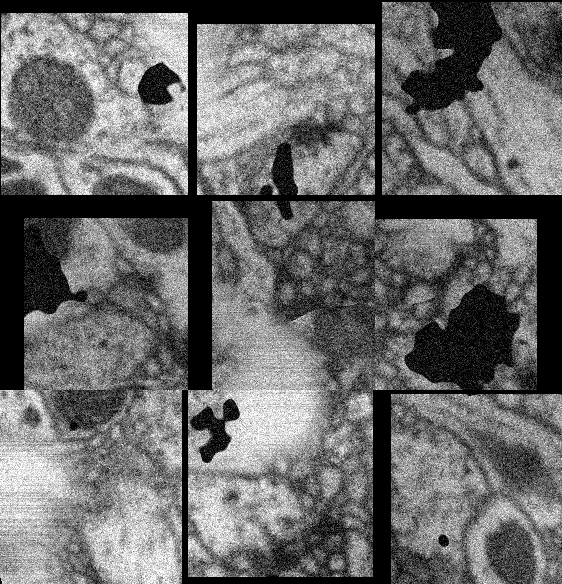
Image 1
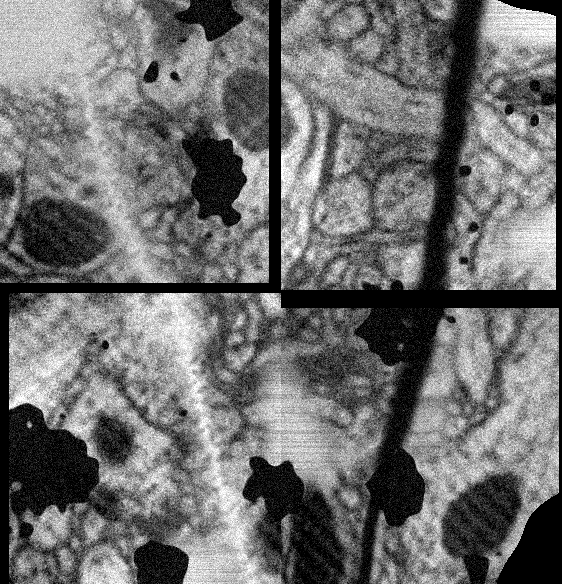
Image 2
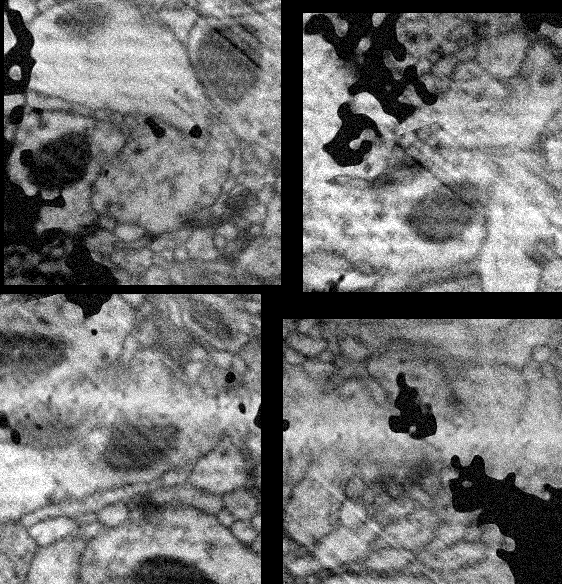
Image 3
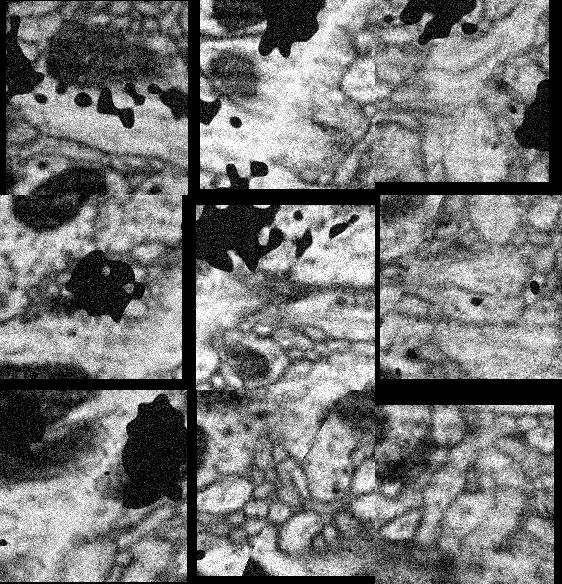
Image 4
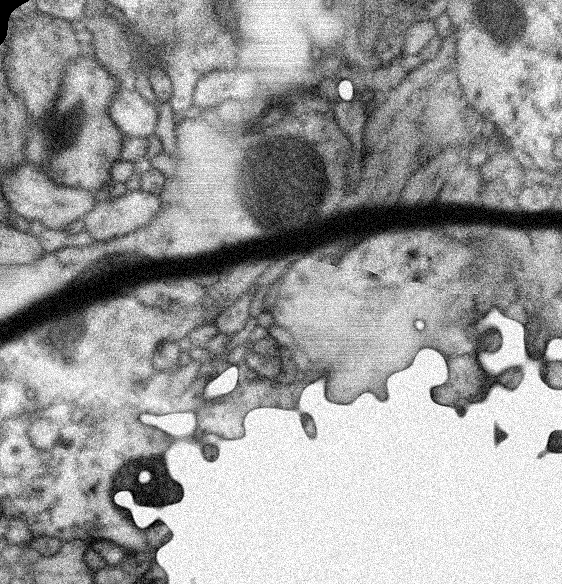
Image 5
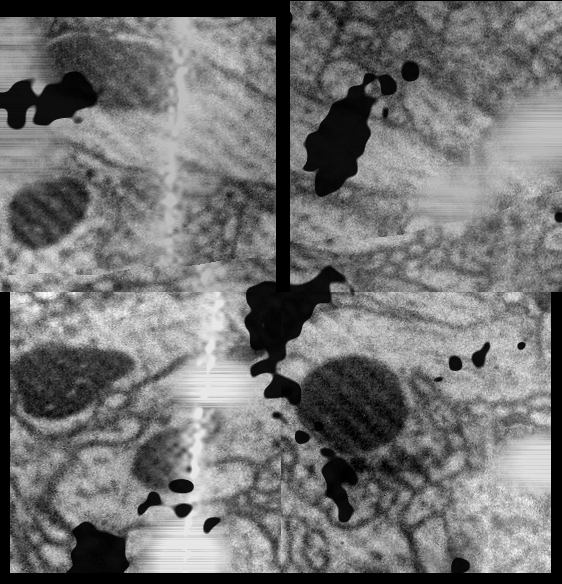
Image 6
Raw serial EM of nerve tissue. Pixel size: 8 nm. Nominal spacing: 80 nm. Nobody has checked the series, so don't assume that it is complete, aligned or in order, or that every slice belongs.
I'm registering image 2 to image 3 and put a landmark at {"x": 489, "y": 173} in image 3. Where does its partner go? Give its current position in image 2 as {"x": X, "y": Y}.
{"x": 236, "y": 58}

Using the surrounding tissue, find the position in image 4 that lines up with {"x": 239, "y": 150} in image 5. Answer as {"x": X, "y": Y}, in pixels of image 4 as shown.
{"x": 354, "y": 446}

